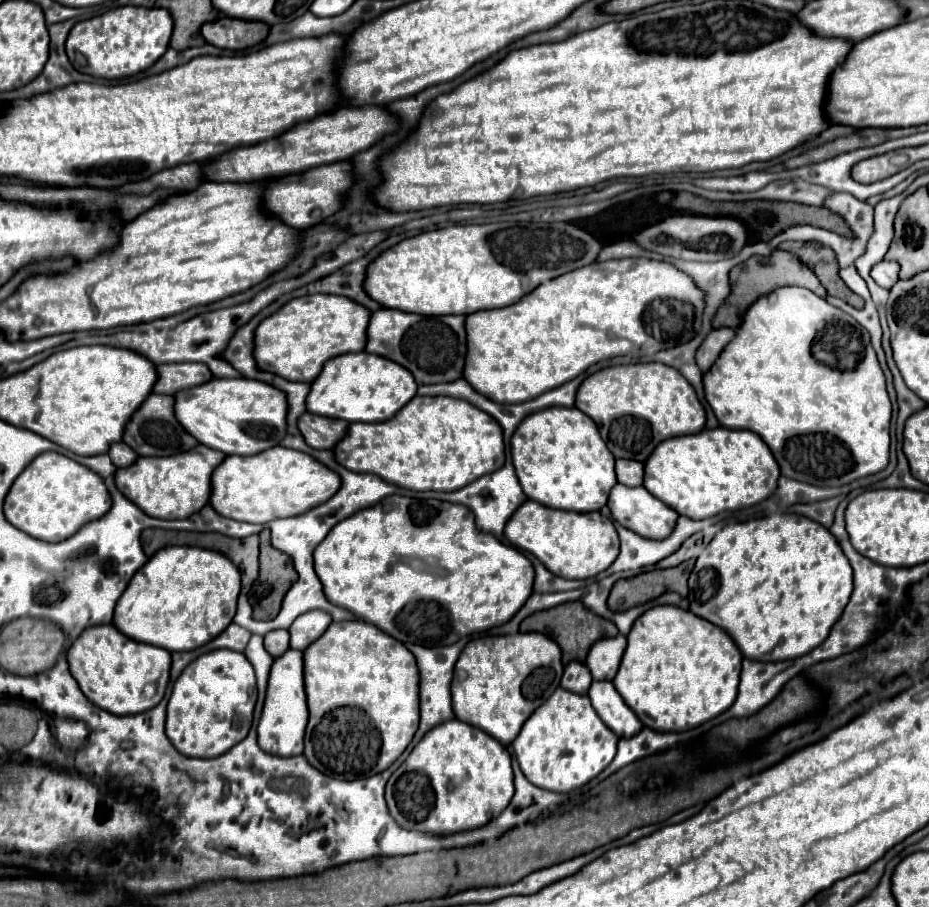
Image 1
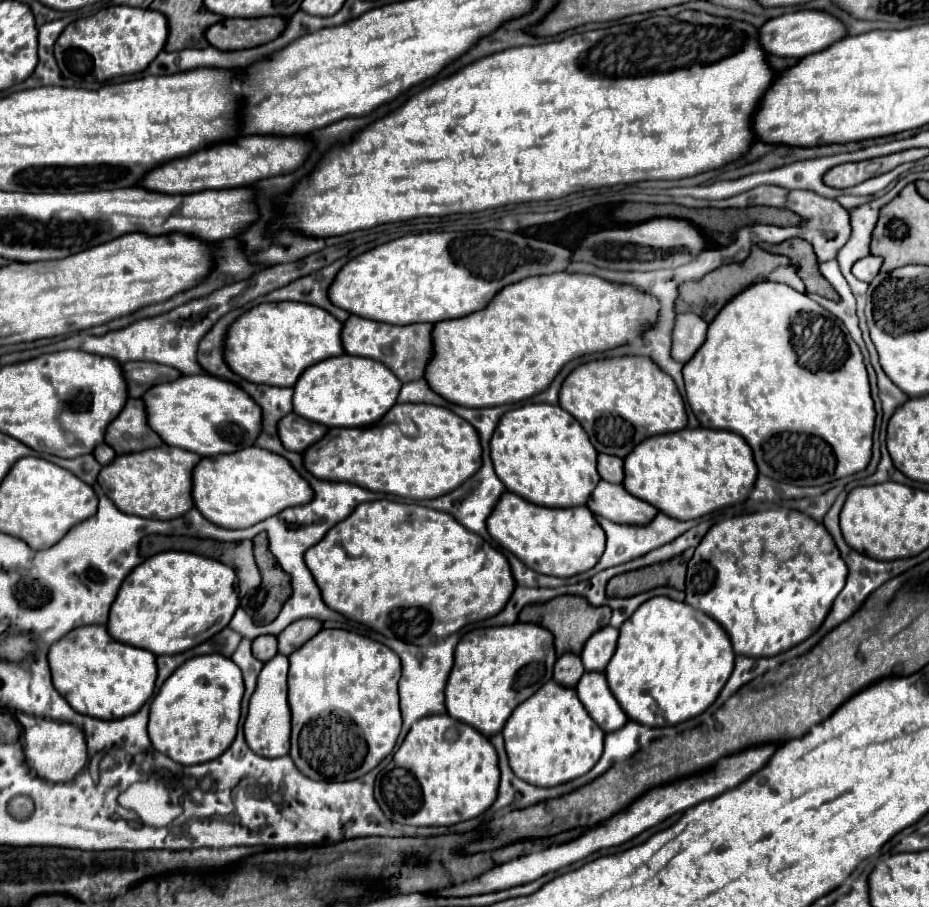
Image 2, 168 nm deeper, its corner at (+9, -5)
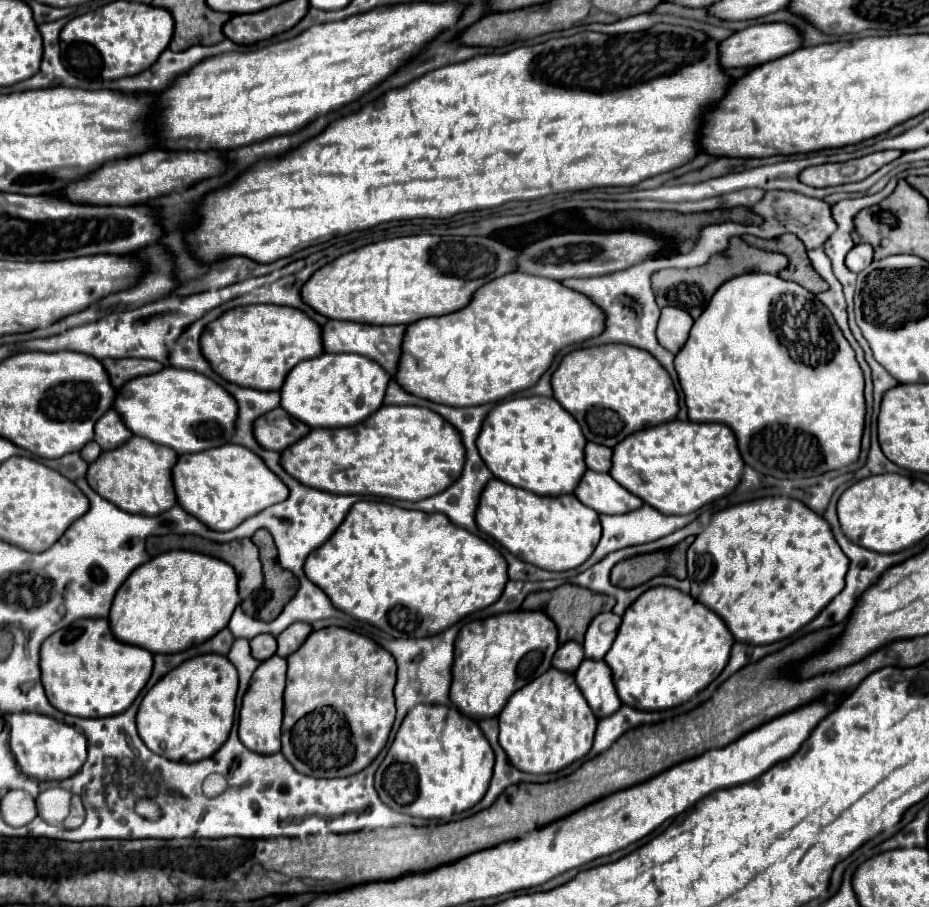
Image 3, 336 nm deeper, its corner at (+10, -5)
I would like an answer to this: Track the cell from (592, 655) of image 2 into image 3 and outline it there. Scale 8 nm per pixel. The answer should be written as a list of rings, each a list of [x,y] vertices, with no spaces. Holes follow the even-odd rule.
[[[615,613],[597,615],[591,621],[585,635],[585,643],[583,643],[585,659],[601,661],[617,637],[619,625],[621,625],[621,617],[617,617]]]

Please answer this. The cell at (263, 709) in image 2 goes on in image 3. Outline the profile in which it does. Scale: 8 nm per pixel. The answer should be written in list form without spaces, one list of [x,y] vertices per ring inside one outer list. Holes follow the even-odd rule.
[[[273,655],[269,661],[263,661],[251,677],[249,689],[243,697],[243,707],[239,711],[239,739],[249,751],[261,755],[273,755],[281,751],[285,671],[287,671],[287,661],[279,655]]]

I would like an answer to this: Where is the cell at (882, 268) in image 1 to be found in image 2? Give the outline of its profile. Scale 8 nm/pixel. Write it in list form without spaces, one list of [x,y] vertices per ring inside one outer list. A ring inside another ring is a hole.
[[[868,255],[868,257],[862,257],[862,259],[852,267],[852,273],[854,273],[858,279],[870,283],[870,281],[878,275],[880,265],[882,265],[882,257]]]

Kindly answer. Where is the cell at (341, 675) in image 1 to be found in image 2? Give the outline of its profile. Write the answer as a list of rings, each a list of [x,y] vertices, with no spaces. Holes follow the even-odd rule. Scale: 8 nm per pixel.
[[[322,629],[290,655],[290,757],[310,779],[350,781],[392,753],[400,735],[400,659],[386,645],[344,629]]]

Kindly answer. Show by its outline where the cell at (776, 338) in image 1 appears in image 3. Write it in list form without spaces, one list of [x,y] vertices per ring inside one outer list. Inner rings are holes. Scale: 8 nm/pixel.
[[[745,273],[741,277],[729,279],[713,295],[713,301],[709,301],[705,313],[701,313],[701,317],[695,321],[689,341],[685,343],[685,349],[681,349],[681,353],[675,355],[675,371],[679,375],[679,383],[685,393],[689,419],[695,423],[723,423],[731,427],[737,437],[743,461],[755,471],[777,479],[815,477],[827,471],[837,471],[853,465],[861,453],[861,437],[865,427],[865,397],[863,397],[865,381],[863,381],[863,371],[855,359],[855,351],[851,349],[849,341],[843,337],[841,329],[837,325],[829,325],[829,321],[833,321],[829,309],[825,309],[825,305],[821,305],[821,301],[813,293],[809,293],[807,289],[803,289],[793,281],[785,281],[781,277],[767,273]]]

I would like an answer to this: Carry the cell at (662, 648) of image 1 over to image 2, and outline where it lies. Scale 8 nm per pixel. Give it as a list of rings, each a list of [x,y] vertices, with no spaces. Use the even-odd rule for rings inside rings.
[[[652,597],[622,623],[616,653],[604,673],[628,719],[666,727],[700,715],[718,697],[734,669],[734,657],[730,637],[718,621],[686,603]]]

